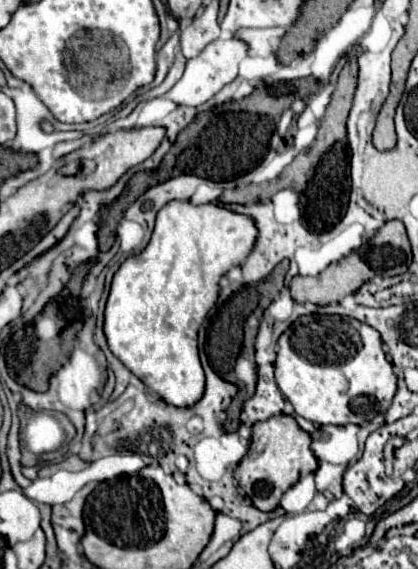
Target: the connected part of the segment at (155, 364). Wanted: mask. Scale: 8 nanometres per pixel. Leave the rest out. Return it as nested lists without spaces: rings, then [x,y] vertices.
[[[170,201],[158,211],[156,227],[148,247],[140,255],[128,257],[112,279],[104,313],[104,333],[110,351],[144,385],[156,391],[166,403],[188,407],[204,393],[204,371],[198,359],[198,329],[206,313],[218,299],[220,277],[246,261],[258,239],[258,227],[250,215],[234,213],[216,203],[192,205],[190,201]]]

